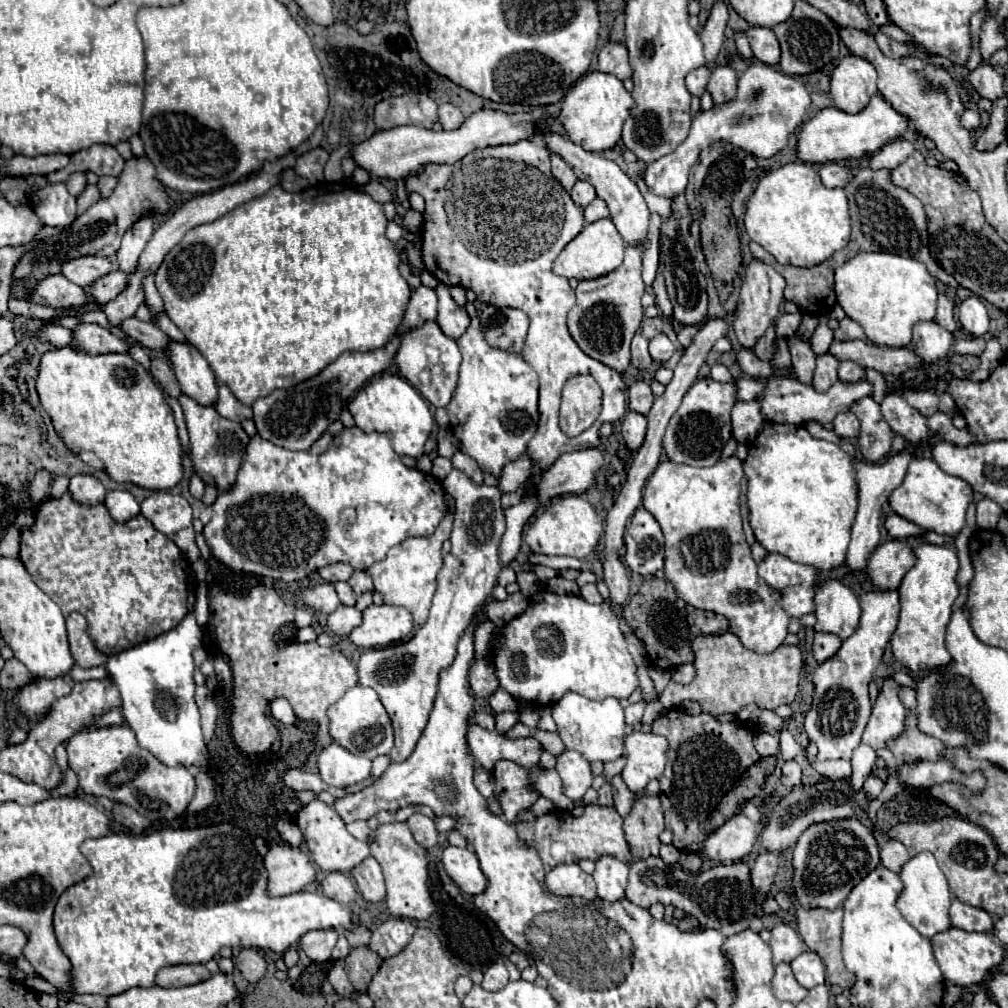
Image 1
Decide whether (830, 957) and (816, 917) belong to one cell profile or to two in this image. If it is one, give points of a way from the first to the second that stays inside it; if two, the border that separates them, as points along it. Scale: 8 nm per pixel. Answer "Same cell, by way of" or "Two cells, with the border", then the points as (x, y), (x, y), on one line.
Same cell, by way of (823, 934)

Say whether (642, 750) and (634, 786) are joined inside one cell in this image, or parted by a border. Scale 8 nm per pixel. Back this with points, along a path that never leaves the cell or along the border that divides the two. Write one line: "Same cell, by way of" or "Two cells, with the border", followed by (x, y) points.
Same cell, by way of (629, 771)

